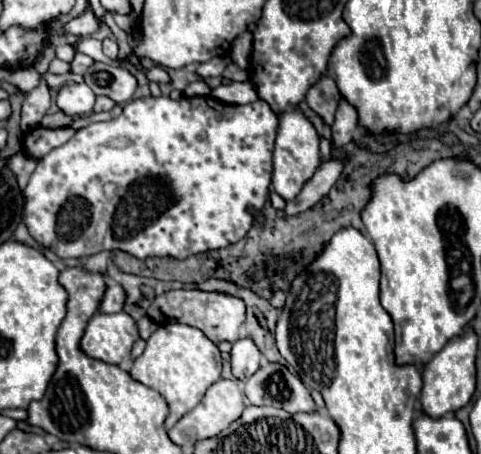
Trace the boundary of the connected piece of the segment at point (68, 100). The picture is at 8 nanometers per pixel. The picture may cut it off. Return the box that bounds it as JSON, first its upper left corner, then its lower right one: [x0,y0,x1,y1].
[57,82,95,116]

